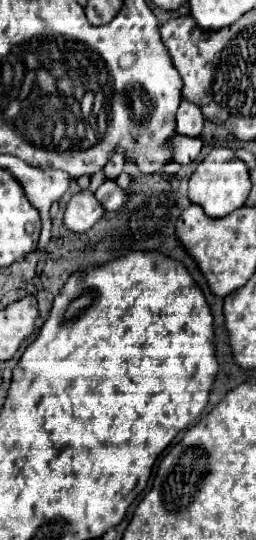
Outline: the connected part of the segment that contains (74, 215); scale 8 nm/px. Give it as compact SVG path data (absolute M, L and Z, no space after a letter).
M80 191L76 193L64 213L64 223L74 233L86 233L96 221L104 215L104 207L96 201L94 193Z

